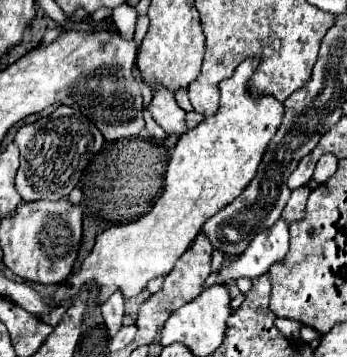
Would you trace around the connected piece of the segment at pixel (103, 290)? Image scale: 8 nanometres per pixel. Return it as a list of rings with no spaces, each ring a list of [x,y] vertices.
[[[246,59],[230,79],[220,83],[218,113],[206,117],[198,127],[178,139],[166,169],[166,183],[152,209],[134,221],[106,229],[96,239],[96,245],[84,259],[80,271],[72,273],[64,281],[64,287],[54,293],[54,305],[74,297],[82,285],[98,287],[98,307],[116,291],[120,291],[124,299],[136,297],[146,289],[150,279],[166,277],[180,255],[196,239],[200,227],[246,189],[284,115],[284,105],[274,97],[264,95],[254,99],[248,93],[246,81],[256,65],[258,59]]]

